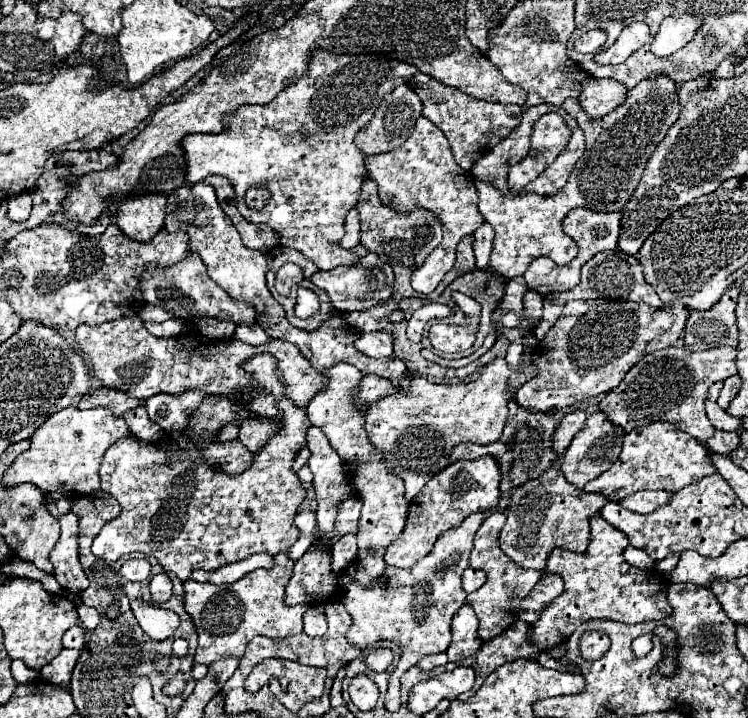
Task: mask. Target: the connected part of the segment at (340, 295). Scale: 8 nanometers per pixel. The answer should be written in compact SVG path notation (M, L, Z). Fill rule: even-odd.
M376 254L362 256L354 266L338 266L328 272L316 272L310 276L310 280L328 292L330 304L340 312L354 312L354 310L370 310L376 304L384 302L392 294L394 274L388 264L384 264Z

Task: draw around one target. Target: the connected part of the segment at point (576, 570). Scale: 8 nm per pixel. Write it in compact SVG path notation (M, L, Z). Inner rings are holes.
M600 514L590 520L592 542L586 554L555 548L546 560L544 574L558 574L564 580L564 592L546 608L542 616L530 626L530 642L542 652L566 642L570 634L582 622L590 618L608 618L626 624L638 624L648 620L662 620L672 614L672 606L666 598L668 578L656 570L636 568L624 560L624 550L628 548L628 538L624 532L606 524Z

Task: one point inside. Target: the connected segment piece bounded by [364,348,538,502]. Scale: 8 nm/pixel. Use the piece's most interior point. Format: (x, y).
(417, 427)

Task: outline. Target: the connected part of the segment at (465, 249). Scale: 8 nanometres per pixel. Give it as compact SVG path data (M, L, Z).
M466 236L464 240L459 242L456 250L456 266L452 268L452 272L448 272L448 274L444 276L444 280L440 282L440 286L438 286L430 296L426 296L426 298L438 298L438 296L444 292L444 288L446 288L452 280L456 280L458 276L462 276L462 274L466 274L466 272L472 272L472 270L476 268L476 266L474 266L472 242L474 242L472 236Z

